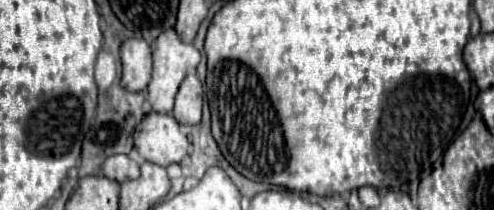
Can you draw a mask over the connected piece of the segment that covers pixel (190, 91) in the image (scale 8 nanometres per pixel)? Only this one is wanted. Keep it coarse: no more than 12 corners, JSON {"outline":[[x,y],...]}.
{"outline":[[186,76],[174,104],[180,124],[198,124],[200,80]]}

